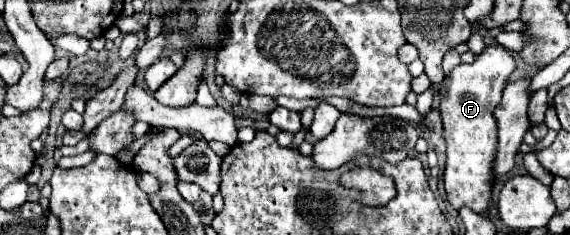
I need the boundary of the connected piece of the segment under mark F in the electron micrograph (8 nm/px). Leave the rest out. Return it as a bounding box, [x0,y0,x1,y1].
[441,41,517,213]

